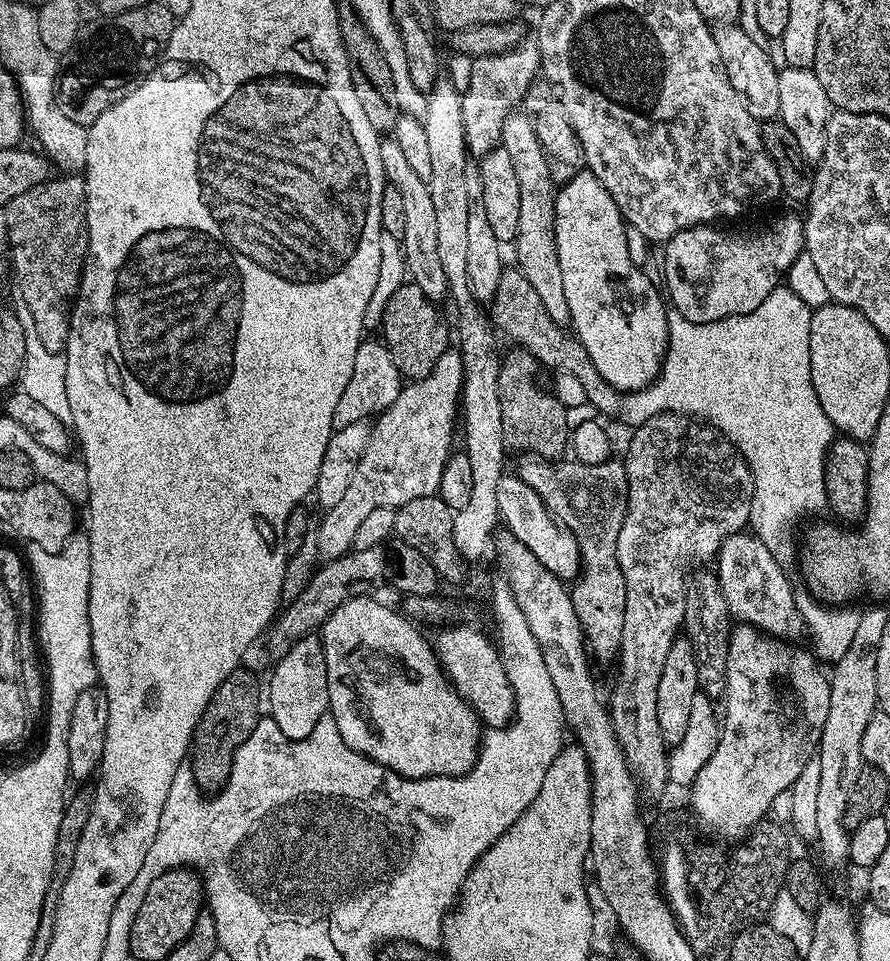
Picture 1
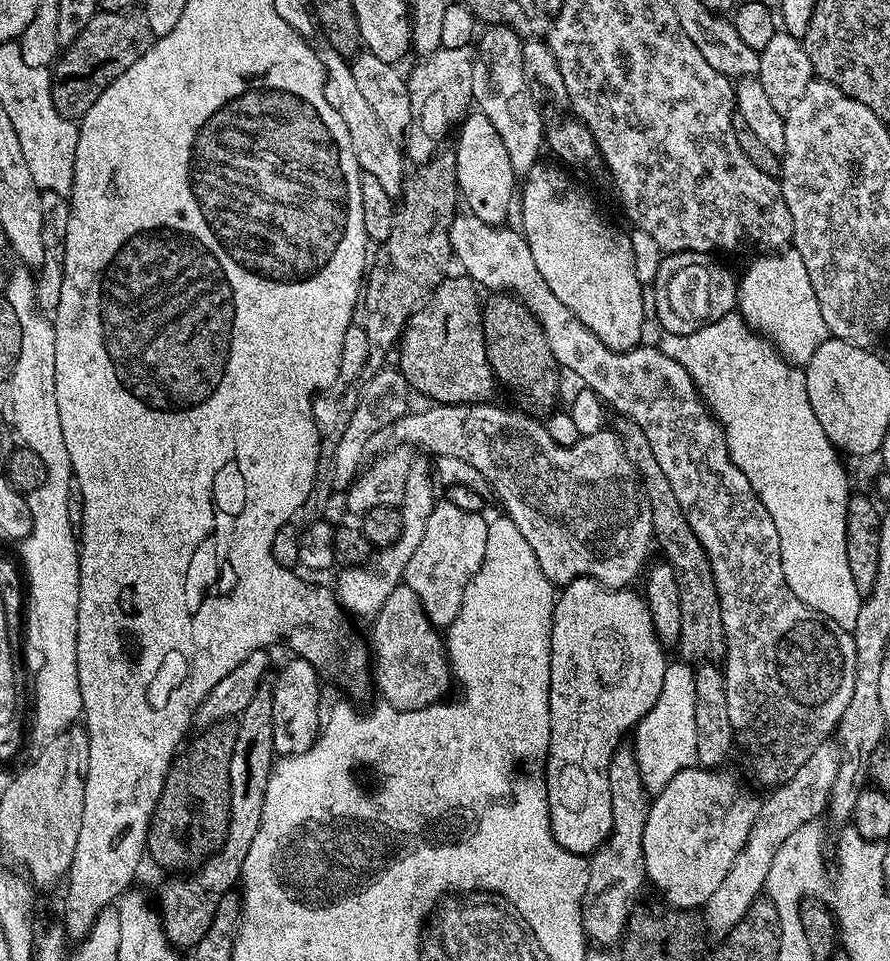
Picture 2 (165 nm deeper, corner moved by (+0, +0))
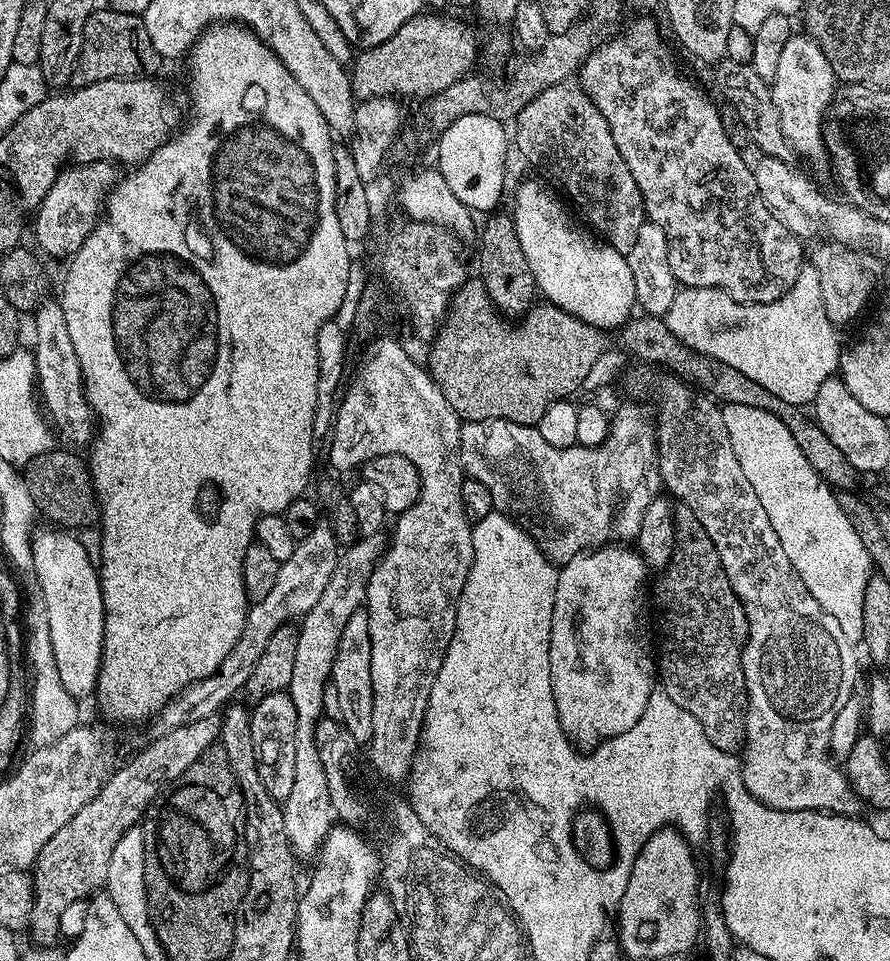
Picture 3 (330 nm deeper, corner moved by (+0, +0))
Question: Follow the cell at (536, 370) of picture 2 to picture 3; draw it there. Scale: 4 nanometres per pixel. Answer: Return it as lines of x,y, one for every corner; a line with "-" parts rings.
497,211
489,215
480,232
480,272
479,279
484,281
486,294
490,294
490,302
497,312
505,318
520,318
537,303
538,289
536,279
530,270
530,262
526,262
526,253
522,250
522,242
518,242
518,230
511,215
507,211

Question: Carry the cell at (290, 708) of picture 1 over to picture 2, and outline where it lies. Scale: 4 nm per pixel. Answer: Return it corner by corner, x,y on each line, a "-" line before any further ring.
292,658
292,661
274,676
272,693
274,694
274,753
277,757
297,756
306,754
310,746
314,746
316,737
320,735
322,727
322,712
320,716
320,680
321,673
316,671
315,666
310,662
299,658

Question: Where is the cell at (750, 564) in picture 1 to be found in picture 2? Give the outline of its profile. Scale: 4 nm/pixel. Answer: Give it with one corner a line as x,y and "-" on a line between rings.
470,214
455,215
449,228
450,246
455,263
457,265
460,263
464,267
461,268
463,275
470,277
481,289
492,288
488,290
493,293
506,292
509,296
518,297
526,306
526,310
530,310
530,314
534,314
534,318
538,318
538,326
542,326
542,334
546,334
546,343
550,345
550,354
554,354
557,365
565,373
573,372
581,380
579,383
583,387
594,390
594,394
598,394
611,411
613,408
614,411
620,412
616,414
619,414
623,419
632,420
638,426
642,426
642,434
646,434
646,439
650,441
650,450
654,450
654,458
658,458
658,466
662,466
666,479
670,481
670,487
674,489
678,503
686,514
686,522
690,522
690,530
694,530
698,542
702,542
702,550
706,550
706,558
710,562
710,570
714,578
714,586
722,614
722,630
724,631
722,671
726,686
726,710
730,714
730,726
734,733
735,747
738,752
744,755
744,764
748,767
749,774
758,783
765,784
765,789
771,790
779,784
785,784
790,778
794,778
794,773
802,767
802,762
806,762
806,758
810,758
810,754
814,754
814,750
818,750
818,746
826,743
829,737
835,733
842,714
846,714
846,705
850,703
850,694
854,694
854,666
856,665
854,638
851,631
847,628
839,628
833,620
826,619
810,606
803,604
794,594
794,590
790,590
790,586
786,582
786,574
782,570
782,554
778,542
778,530
774,527
774,518
770,518
766,506
762,506
762,502
756,497
756,491
752,489
750,482
742,474
742,470
738,470
738,466
734,466
734,462
728,457
724,429
721,428
716,417
709,412
708,405
700,399
700,392
694,386
690,374
686,374
686,370
678,361
667,356
656,346
652,346
652,348
637,346
625,352
610,350
608,344
603,344
600,341
598,334
594,334
585,324
578,322
578,318
574,318
574,310
569,310
563,302
558,302
554,290
550,290
550,286
546,286
546,278
542,278
538,265
534,263
534,254
530,254
530,246
526,242
523,231
517,230
515,227
513,227
514,229
508,227
487,224

